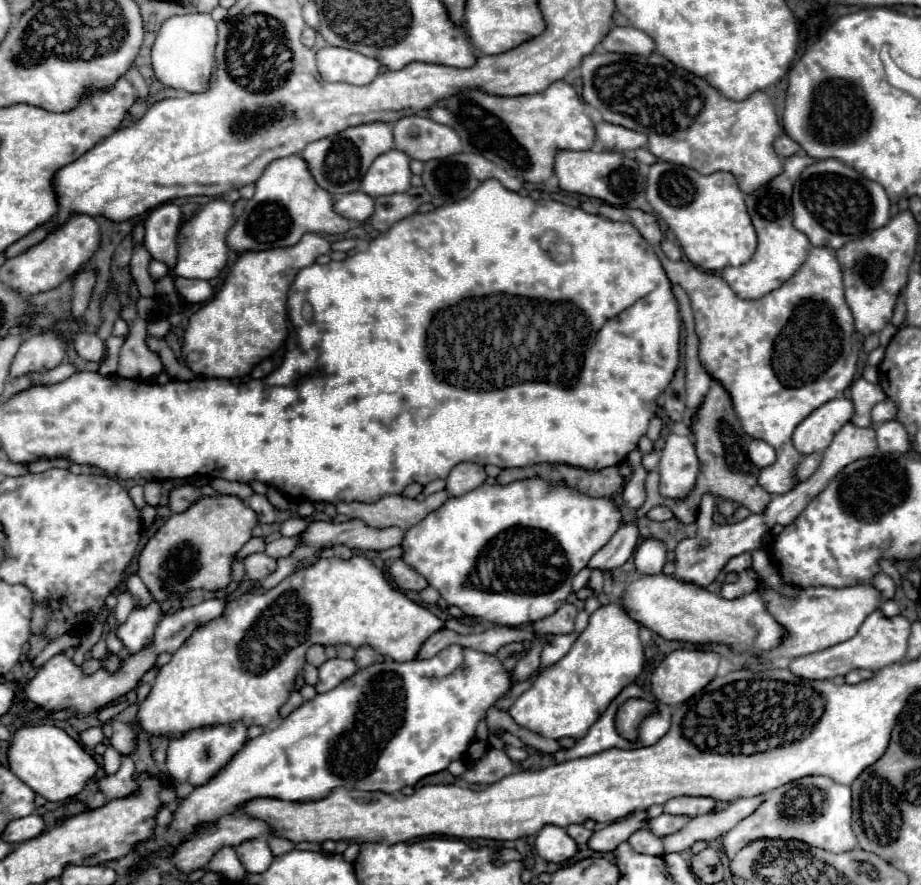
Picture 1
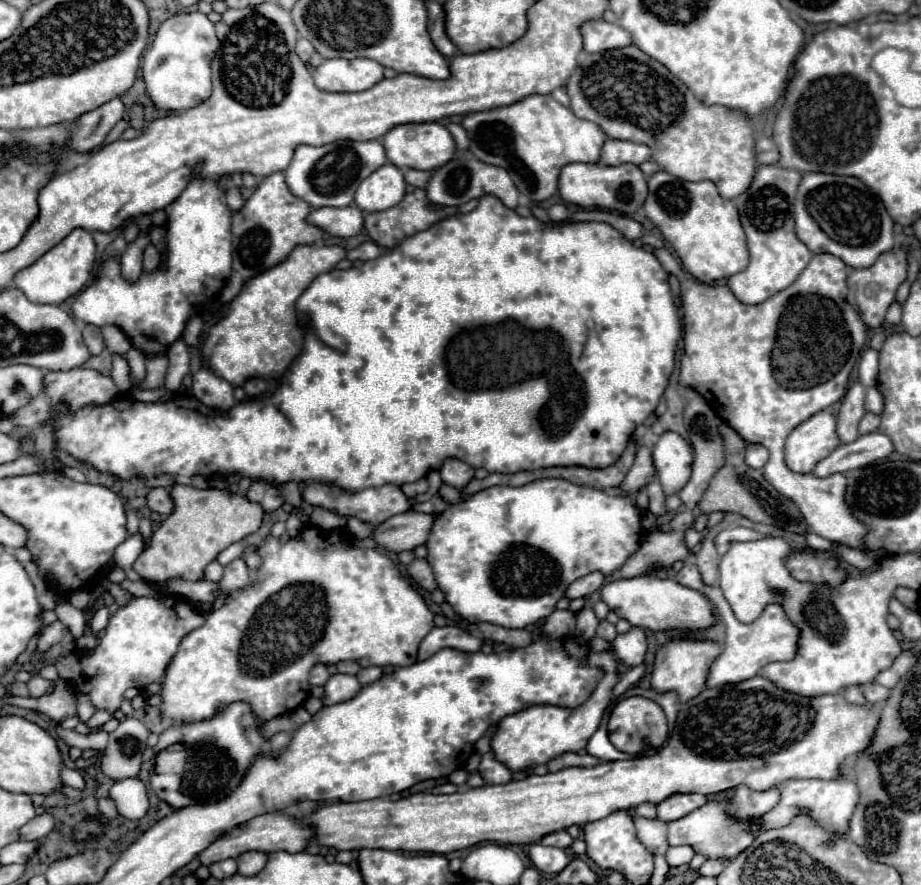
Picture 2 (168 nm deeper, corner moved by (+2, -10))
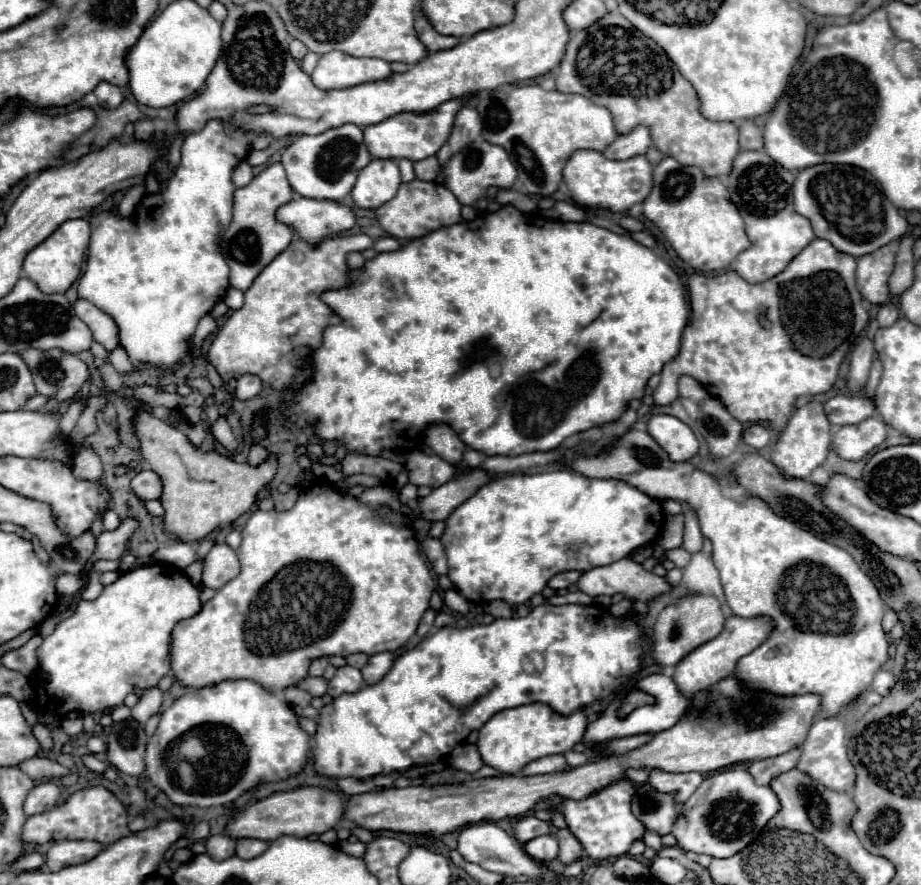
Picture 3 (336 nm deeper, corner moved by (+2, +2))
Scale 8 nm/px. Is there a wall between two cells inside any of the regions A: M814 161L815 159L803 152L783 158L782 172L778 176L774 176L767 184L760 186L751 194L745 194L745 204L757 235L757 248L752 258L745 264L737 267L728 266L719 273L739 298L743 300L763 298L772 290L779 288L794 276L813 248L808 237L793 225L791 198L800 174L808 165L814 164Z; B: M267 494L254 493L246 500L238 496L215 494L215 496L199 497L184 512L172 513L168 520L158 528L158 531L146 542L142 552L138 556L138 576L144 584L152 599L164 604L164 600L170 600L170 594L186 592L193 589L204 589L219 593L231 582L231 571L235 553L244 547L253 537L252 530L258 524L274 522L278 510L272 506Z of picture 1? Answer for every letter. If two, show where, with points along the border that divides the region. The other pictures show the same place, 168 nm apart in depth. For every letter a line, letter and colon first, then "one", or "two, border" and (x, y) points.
A: one
B: two, border (245, 500), (246, 504), (256, 514), (257, 520), (260, 523)

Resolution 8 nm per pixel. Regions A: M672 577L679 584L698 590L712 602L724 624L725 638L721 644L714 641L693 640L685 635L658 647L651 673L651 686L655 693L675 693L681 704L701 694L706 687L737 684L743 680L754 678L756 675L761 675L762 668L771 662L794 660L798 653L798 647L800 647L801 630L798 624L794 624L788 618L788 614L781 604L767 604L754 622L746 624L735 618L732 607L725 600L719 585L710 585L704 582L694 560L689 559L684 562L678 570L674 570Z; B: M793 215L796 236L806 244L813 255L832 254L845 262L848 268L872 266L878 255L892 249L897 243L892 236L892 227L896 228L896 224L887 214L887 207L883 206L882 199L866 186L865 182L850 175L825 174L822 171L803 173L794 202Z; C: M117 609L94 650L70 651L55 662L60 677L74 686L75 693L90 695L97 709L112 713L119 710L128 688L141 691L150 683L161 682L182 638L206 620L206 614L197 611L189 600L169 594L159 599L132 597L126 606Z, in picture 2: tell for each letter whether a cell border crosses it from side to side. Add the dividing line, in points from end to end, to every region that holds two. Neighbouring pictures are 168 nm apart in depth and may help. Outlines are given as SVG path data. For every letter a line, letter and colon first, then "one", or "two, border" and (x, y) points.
A: two, border (722, 644), (721, 652), (709, 667), (708, 677), (705, 682), (706, 686)
B: one
C: one

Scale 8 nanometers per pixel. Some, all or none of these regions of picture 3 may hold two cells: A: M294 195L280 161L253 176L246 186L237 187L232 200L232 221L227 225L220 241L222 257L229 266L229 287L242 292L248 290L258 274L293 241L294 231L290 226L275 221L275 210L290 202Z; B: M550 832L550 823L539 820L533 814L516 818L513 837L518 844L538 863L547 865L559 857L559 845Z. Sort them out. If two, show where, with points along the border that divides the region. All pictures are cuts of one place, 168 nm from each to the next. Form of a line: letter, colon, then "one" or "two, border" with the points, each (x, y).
A: one
B: two, border (548, 833), (533, 837), (523, 845)

